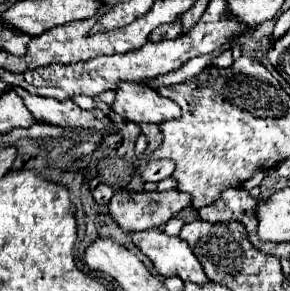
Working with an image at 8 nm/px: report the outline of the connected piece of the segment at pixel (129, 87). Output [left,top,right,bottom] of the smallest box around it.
[112,82,180,124]

